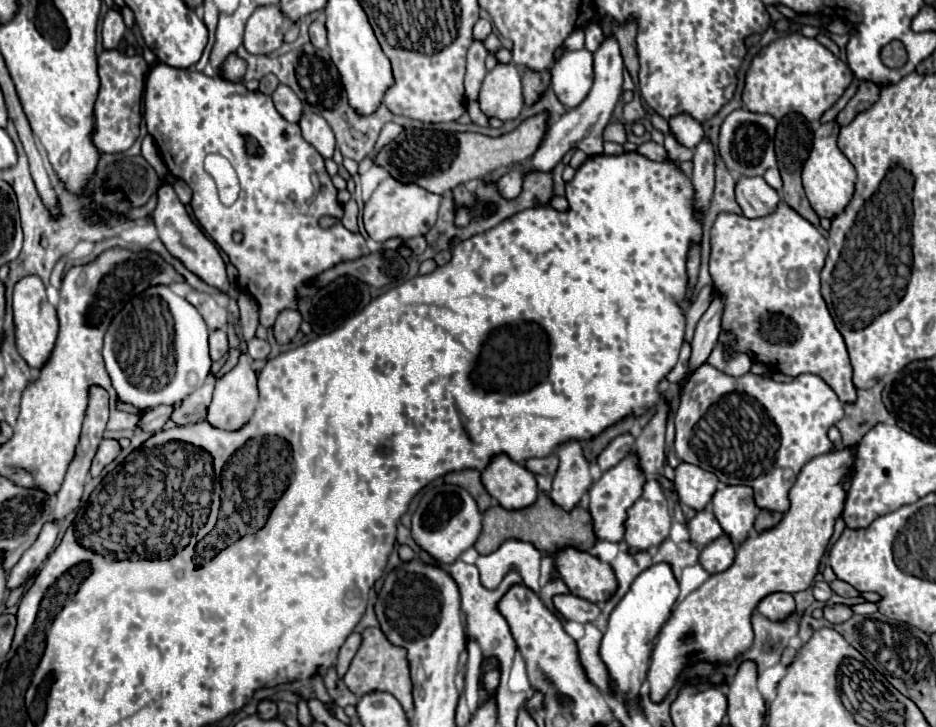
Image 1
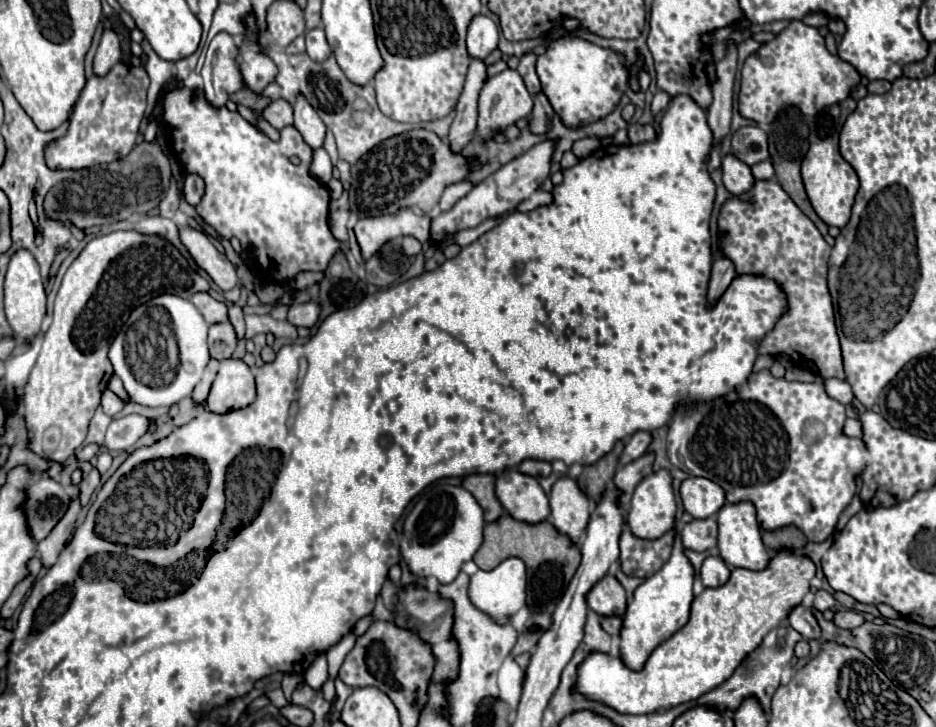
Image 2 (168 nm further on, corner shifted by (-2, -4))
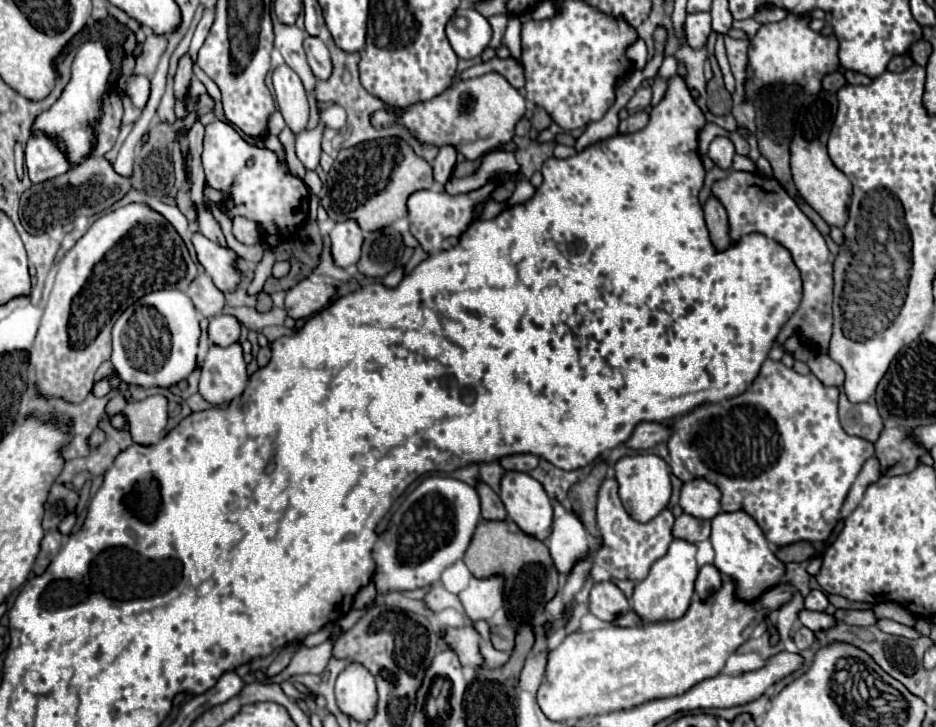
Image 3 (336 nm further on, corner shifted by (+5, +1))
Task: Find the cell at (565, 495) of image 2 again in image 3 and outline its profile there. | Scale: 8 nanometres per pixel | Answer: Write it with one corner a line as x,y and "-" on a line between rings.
553,501
555,517
553,529
545,545
553,557
553,563
561,577
567,577
579,559
585,559
589,553
589,535
577,515
567,513
565,507

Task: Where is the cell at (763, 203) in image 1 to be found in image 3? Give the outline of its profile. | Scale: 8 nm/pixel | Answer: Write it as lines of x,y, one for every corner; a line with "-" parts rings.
715,137
709,145
709,153
711,161
723,169
729,169
731,167
731,159
735,155
735,149
733,149
733,143
729,141
729,137

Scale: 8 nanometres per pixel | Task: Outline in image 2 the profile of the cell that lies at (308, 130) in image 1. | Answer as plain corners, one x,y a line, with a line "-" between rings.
298,96
296,104
294,104
294,126
298,128
298,132
302,134
304,142
310,148
316,150
316,148
324,146
326,126
320,120
320,116
314,112
314,108
302,96

